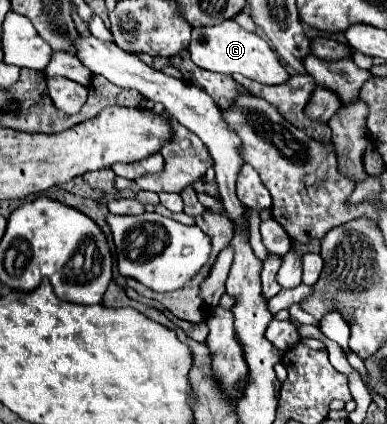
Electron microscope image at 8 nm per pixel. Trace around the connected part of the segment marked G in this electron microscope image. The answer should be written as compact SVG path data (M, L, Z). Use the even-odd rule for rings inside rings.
M226 20L216 26L194 28L188 52L190 52L190 58L194 60L194 64L204 70L212 70L212 72L228 74L228 76L238 72L250 80L256 80L256 82L262 82L268 86L282 84L288 80L288 72L284 70L278 54L274 54L274 50L268 46L268 42L262 40L258 34L244 30L234 20Z

